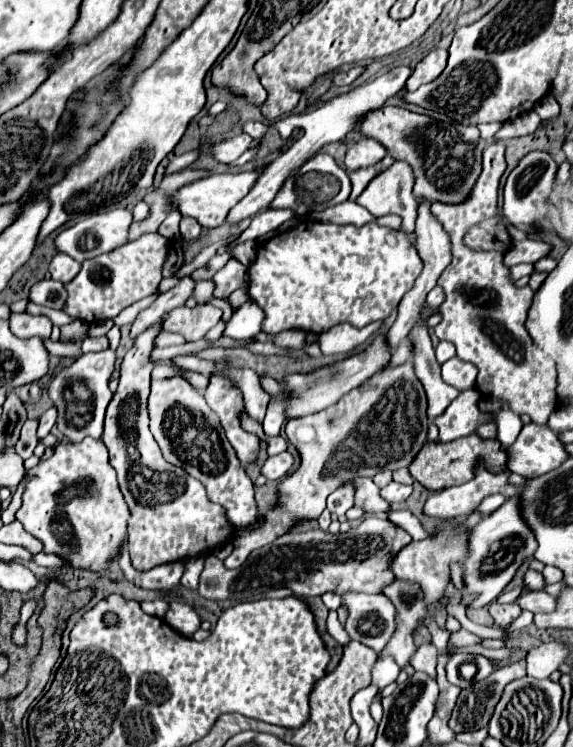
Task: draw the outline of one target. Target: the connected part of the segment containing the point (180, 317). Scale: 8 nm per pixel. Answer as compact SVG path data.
M204 303L196 307L182 305L180 309L166 313L162 321L166 331L180 333L186 337L186 341L198 341L208 333L208 329L212 329L218 323L220 317L222 317L222 309L212 307L210 303Z

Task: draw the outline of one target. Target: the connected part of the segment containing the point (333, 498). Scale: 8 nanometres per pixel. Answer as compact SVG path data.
M346 482L341 485L328 497L328 511L336 513L337 516L342 516L354 505L354 485Z

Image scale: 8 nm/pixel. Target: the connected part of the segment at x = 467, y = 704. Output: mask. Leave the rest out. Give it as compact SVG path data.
M526 659L512 661L500 669L494 669L490 677L474 683L474 687L462 689L458 703L452 711L450 729L458 731L476 731L488 725L496 703L502 697L504 687L526 675Z

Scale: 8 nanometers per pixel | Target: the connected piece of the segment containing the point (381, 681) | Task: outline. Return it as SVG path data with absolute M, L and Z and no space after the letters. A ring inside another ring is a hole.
M380 657L376 659L374 667L372 667L372 683L378 687L378 689L384 689L386 685L394 683L396 677L400 673L400 667L396 665L396 661L392 657Z

